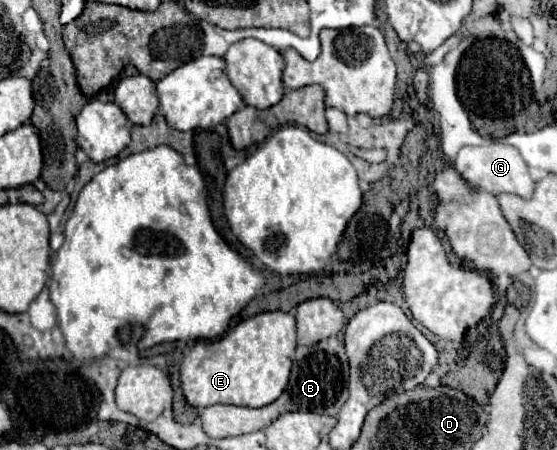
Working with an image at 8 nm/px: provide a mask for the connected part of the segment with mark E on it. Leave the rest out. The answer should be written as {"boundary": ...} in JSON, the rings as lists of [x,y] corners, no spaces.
{"boundary":[[[282,310],[256,314],[218,340],[196,342],[180,364],[182,392],[188,404],[198,410],[194,422],[199,421],[202,426],[200,410],[204,406],[236,404],[260,408],[274,402],[288,384],[294,350],[296,320],[294,314]]]}

